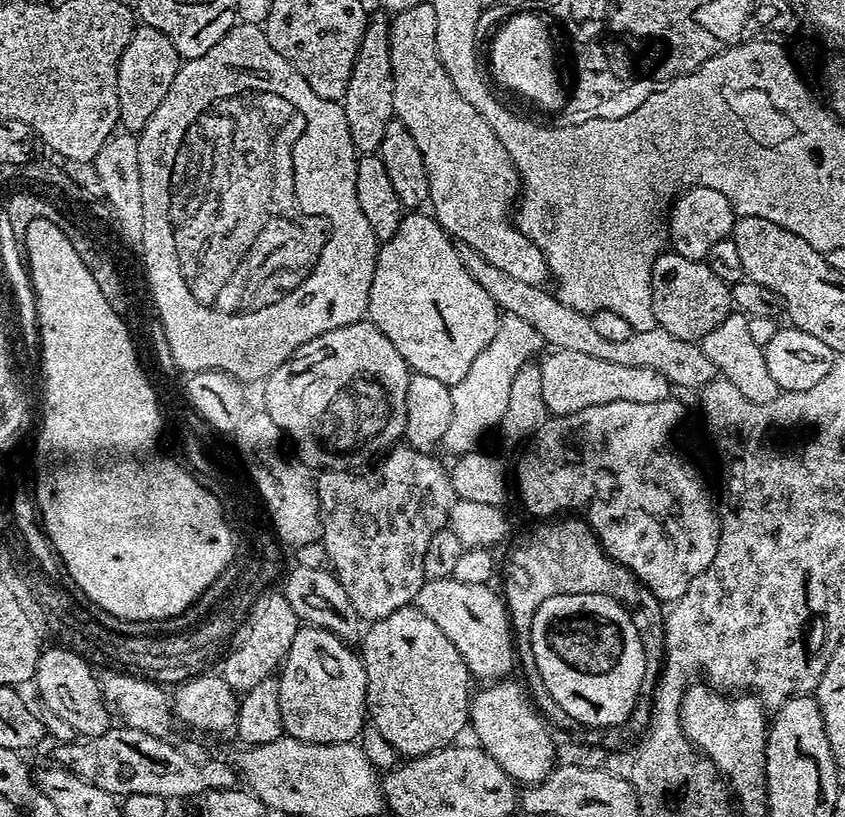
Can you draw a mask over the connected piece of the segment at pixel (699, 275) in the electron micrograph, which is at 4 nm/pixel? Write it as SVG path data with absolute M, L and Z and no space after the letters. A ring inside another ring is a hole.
M671 250L661 251L656 257L652 264L652 309L657 325L668 330L670 334L680 339L703 341L704 336L710 334L710 330L714 330L718 322L725 320L733 308L730 285L722 282L722 278L718 278L718 274L714 274L714 270L710 270L710 266L703 260L682 258L682 254Z

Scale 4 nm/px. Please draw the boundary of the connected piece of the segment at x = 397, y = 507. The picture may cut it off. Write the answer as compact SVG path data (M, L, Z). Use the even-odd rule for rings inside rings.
M396 446L379 463L369 467L367 470L324 470L315 477L316 497L320 499L320 514L322 517L322 541L326 546L326 550L329 551L330 562L332 563L331 571L335 573L338 582L342 584L343 590L346 590L346 595L350 598L350 604L361 621L381 620L390 614L394 614L394 610L409 607L415 601L418 590L424 584L426 546L430 546L430 538L434 538L434 534L438 530L446 527L448 515L452 513L452 505L458 499L456 492L452 488L449 469L445 466L443 468L434 457L435 455L432 452L419 452L407 446Z

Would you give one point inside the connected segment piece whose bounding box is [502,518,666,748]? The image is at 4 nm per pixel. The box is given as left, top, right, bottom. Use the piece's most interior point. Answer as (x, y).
(559, 556)

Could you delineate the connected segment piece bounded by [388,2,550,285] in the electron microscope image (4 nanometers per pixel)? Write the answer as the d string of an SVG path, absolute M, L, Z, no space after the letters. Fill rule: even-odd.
M421 2L418 6L410 6L410 10L402 10L391 17L390 30L390 66L392 67L392 89L394 90L395 119L410 130L418 150L422 150L422 162L426 162L426 174L430 182L430 212L436 221L444 227L453 241L461 240L466 246L474 246L486 262L498 266L498 270L506 270L521 282L543 285L549 279L548 264L544 261L542 250L530 238L520 233L513 220L514 205L522 191L520 175L506 154L506 146L498 142L498 134L454 90L454 82L450 82L450 74L442 66L436 49L436 15L430 2Z

